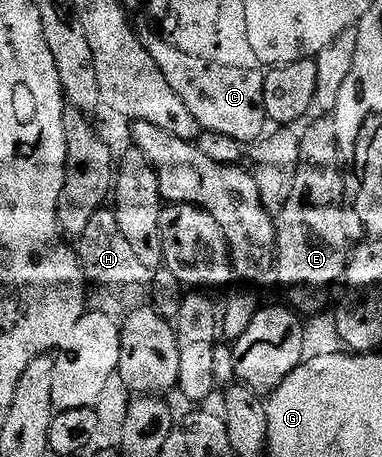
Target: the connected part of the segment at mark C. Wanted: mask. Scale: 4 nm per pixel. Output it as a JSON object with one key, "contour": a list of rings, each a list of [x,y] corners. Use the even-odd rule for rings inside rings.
{"contour":[[[141,28],[138,36],[150,59],[154,59],[158,71],[162,71],[162,79],[166,79],[166,83],[170,83],[170,88],[174,90],[174,95],[186,103],[186,111],[194,115],[201,130],[230,135],[230,139],[241,143],[259,142],[265,136],[264,125],[266,126],[264,73],[254,69],[209,65],[202,59],[186,55],[159,32],[156,33]]]}

